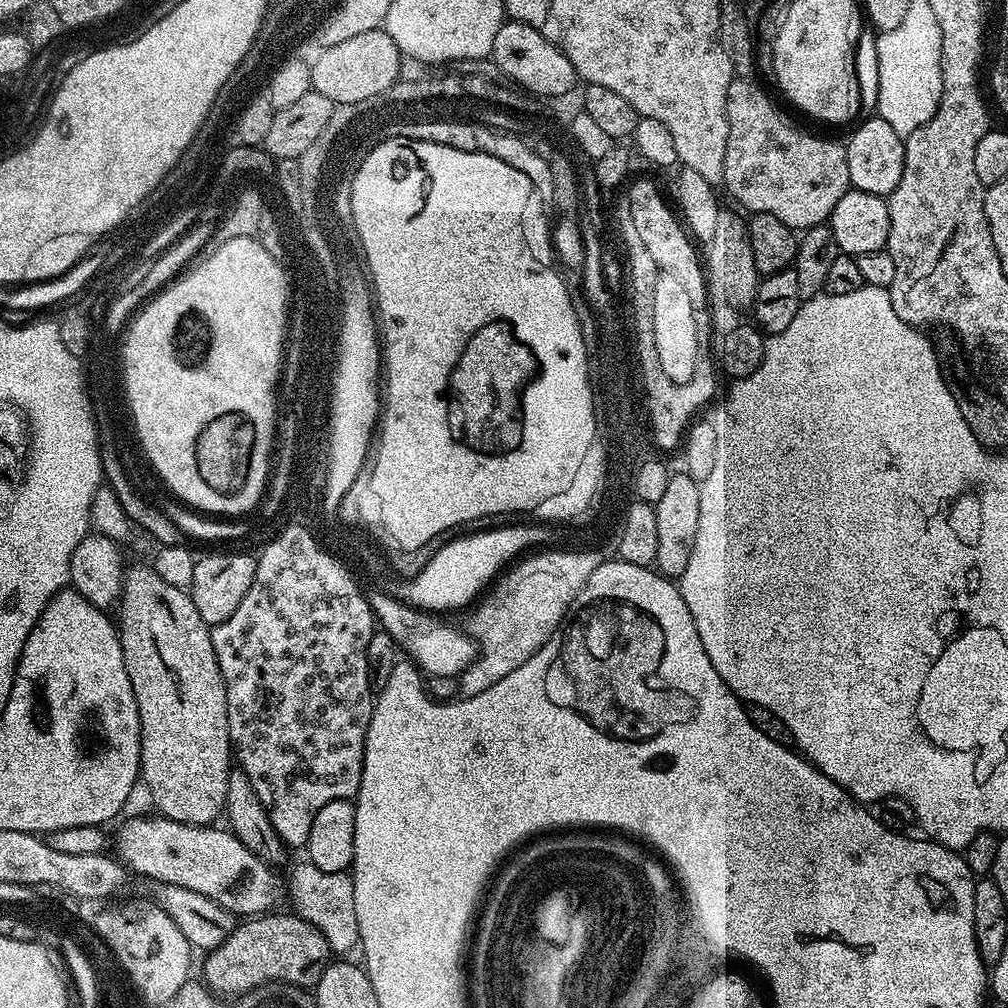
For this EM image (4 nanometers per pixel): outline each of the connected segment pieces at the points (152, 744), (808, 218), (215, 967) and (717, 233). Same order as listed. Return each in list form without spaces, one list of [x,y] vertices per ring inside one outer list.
[[[147,563],[136,564],[124,573],[124,585],[120,591],[120,602],[118,605],[118,631],[120,634],[120,645],[122,646],[122,658],[126,662],[126,674],[130,674],[130,686],[134,690],[134,698],[138,702],[138,714],[140,715],[140,776],[142,784],[148,787],[152,795],[152,804],[157,813],[165,816],[168,820],[182,822],[183,824],[199,824],[208,826],[212,820],[224,811],[226,802],[226,782],[228,773],[234,764],[232,744],[228,733],[228,715],[226,714],[226,686],[222,678],[222,670],[218,666],[218,658],[214,654],[214,646],[210,642],[210,625],[202,622],[202,614],[194,606],[191,595],[185,589],[178,586],[167,585]]]
[[[748,78],[733,79],[732,85],[728,87],[726,94],[726,118],[728,119],[728,141],[726,142],[726,162],[724,163],[724,175],[722,177],[723,187],[728,187],[728,192],[741,204],[741,209],[749,208],[749,213],[755,214],[774,214],[774,218],[778,218],[781,222],[786,222],[786,226],[790,226],[793,230],[803,230],[805,228],[813,228],[815,224],[823,224],[831,217],[834,206],[838,206],[838,198],[842,198],[842,194],[850,191],[850,166],[846,166],[847,147],[843,143],[840,144],[836,140],[823,140],[820,136],[811,136],[808,132],[799,132],[794,125],[788,121],[788,116],[759,88],[753,81]]]
[[[265,914],[237,923],[226,942],[203,957],[202,980],[215,995],[235,998],[269,982],[283,982],[307,989],[320,979],[330,963],[326,938],[310,921],[297,914],[276,915]]]
[[[721,210],[718,222],[714,225],[714,238],[706,242],[706,287],[708,295],[720,304],[729,304],[732,308],[751,309],[756,300],[758,273],[754,266],[754,250],[750,250],[748,221],[739,211]]]

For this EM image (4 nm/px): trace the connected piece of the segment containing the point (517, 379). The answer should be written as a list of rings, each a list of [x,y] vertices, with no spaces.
[[[399,138],[394,146],[386,146],[381,152],[374,154],[373,160],[365,165],[364,172],[356,173],[352,183],[352,217],[358,230],[360,247],[364,249],[364,257],[368,263],[368,273],[372,276],[372,288],[376,294],[376,308],[378,320],[382,325],[382,376],[388,379],[388,385],[382,388],[382,411],[378,416],[378,439],[374,444],[376,461],[372,470],[371,489],[379,497],[382,506],[384,520],[388,520],[387,530],[391,530],[396,541],[403,545],[418,545],[426,538],[426,534],[441,534],[444,530],[450,530],[454,525],[468,524],[468,521],[477,518],[483,519],[487,512],[504,514],[504,508],[528,508],[528,504],[536,504],[536,500],[544,500],[544,496],[552,496],[552,492],[560,492],[568,480],[572,480],[572,472],[576,472],[576,463],[588,444],[588,436],[592,436],[592,412],[588,412],[588,388],[584,383],[584,355],[587,352],[585,344],[585,329],[580,329],[582,320],[576,316],[574,307],[571,306],[572,292],[564,285],[564,280],[555,272],[555,267],[538,262],[538,258],[528,249],[528,244],[522,234],[522,210],[526,202],[534,195],[534,189],[530,178],[522,174],[522,170],[514,170],[514,166],[506,166],[498,158],[490,158],[485,152],[467,152],[466,150],[454,150],[450,146],[438,146],[434,142],[418,142],[410,138]]]

